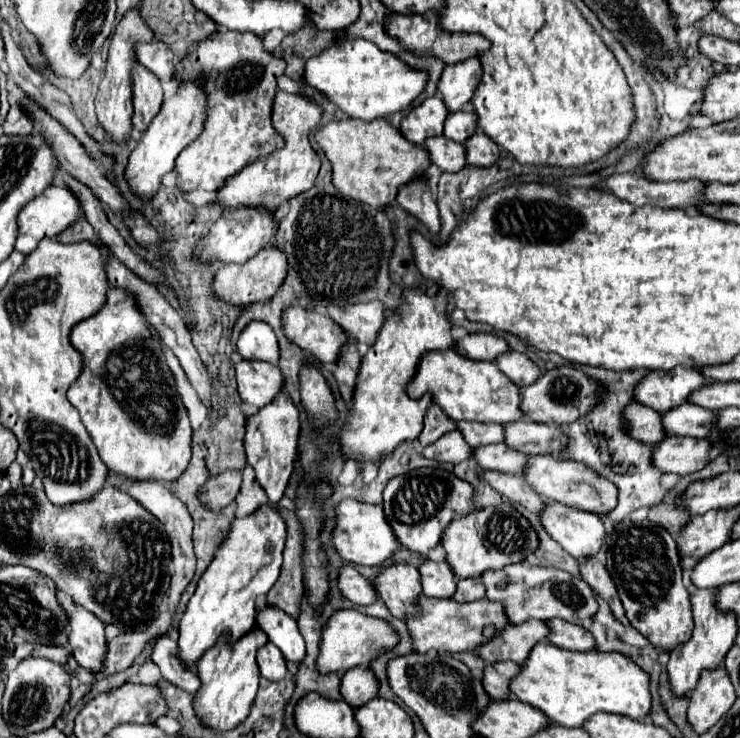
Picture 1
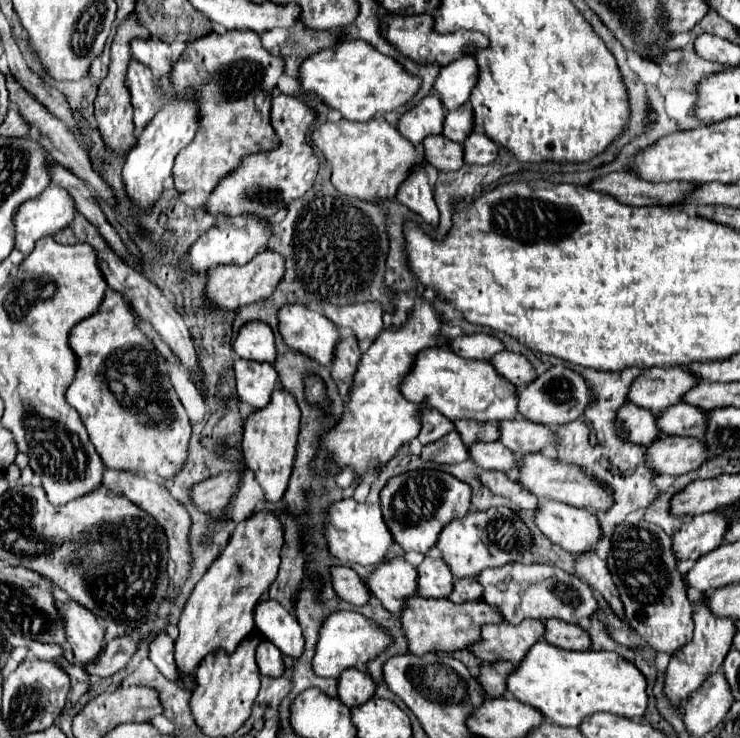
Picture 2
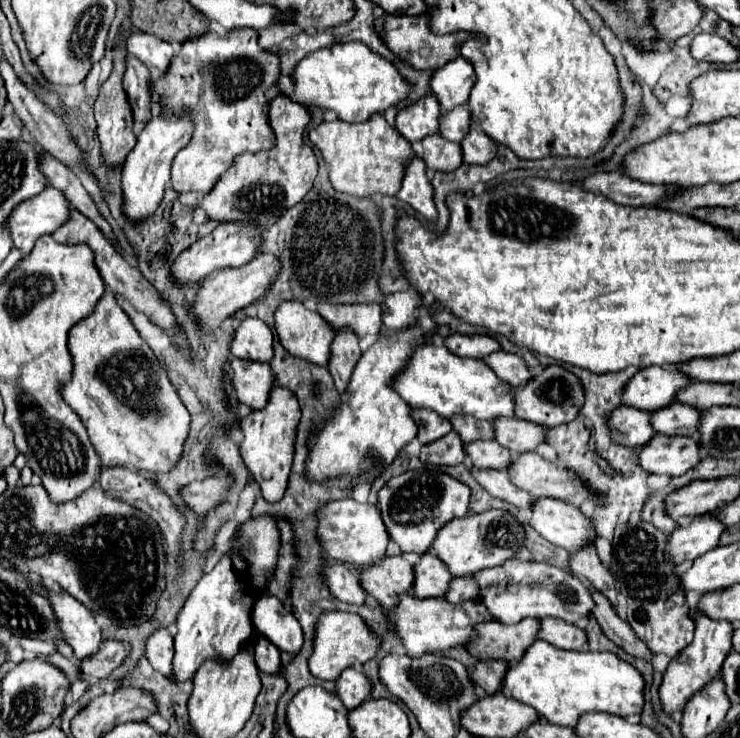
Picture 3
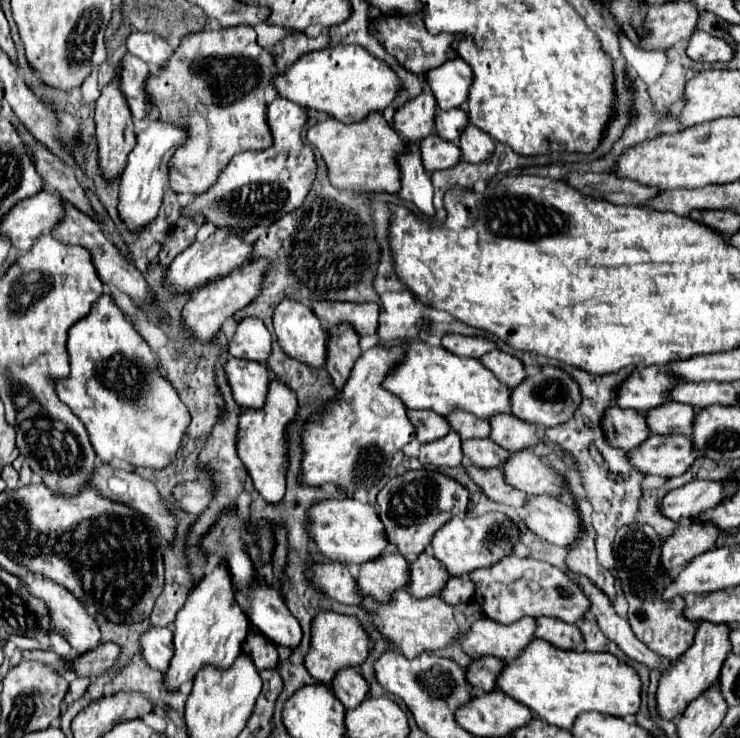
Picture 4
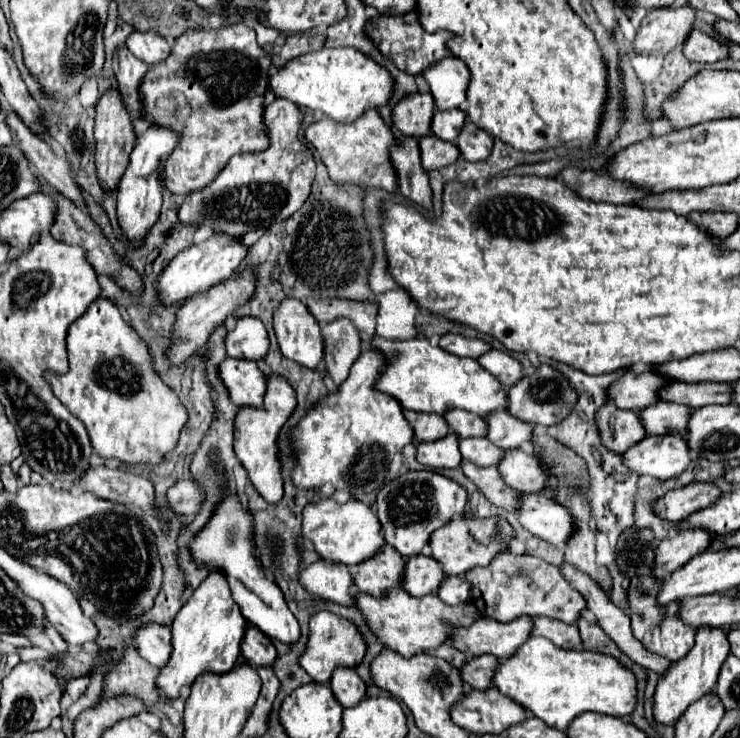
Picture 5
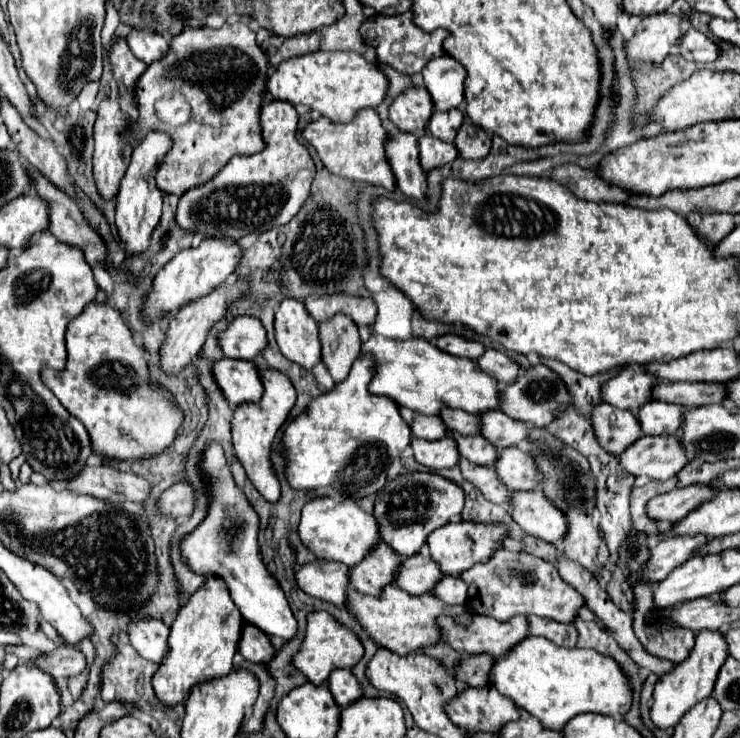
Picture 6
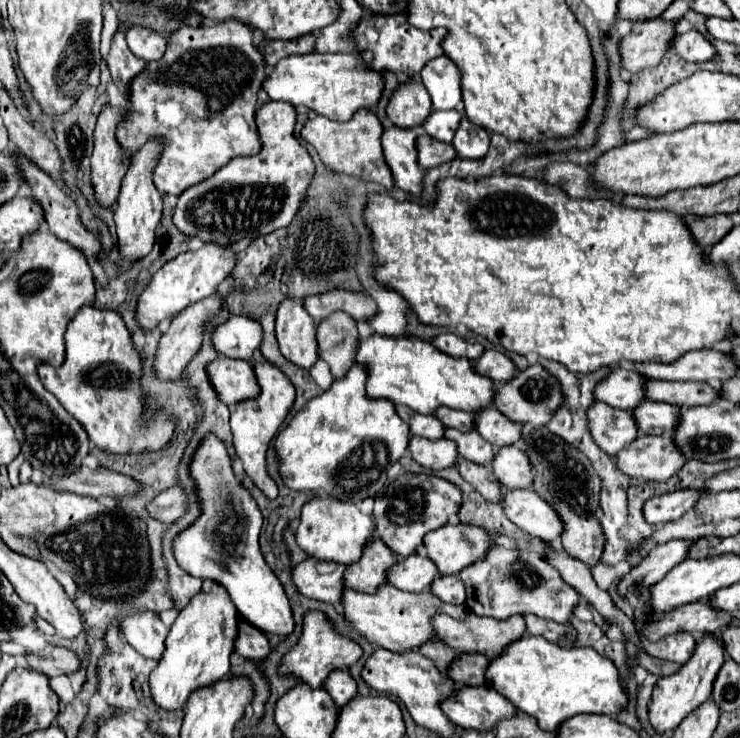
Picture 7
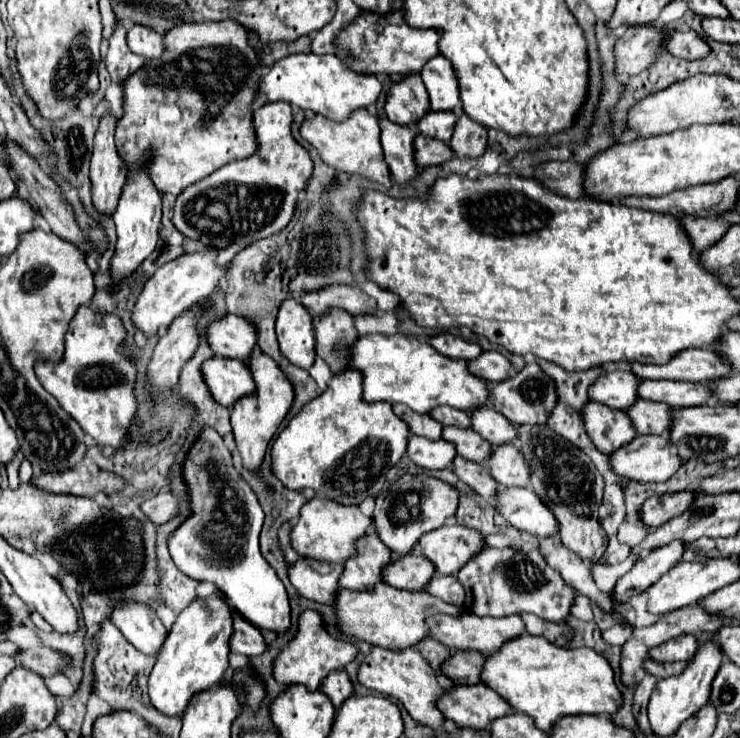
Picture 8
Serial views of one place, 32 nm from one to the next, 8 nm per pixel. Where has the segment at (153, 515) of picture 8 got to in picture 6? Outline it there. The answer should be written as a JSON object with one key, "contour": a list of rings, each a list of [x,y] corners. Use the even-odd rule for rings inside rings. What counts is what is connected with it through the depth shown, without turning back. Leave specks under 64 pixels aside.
{"contour":[[[178,482],[174,486],[170,486],[160,502],[158,502],[158,508],[170,516],[170,518],[180,518],[180,516],[190,516],[194,512],[194,488],[192,484],[188,482]]]}

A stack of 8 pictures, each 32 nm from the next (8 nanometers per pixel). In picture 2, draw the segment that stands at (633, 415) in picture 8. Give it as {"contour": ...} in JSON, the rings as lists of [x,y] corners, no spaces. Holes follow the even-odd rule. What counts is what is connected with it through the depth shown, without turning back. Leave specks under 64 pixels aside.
{"contour":[[[686,402],[670,406],[670,410],[658,414],[660,430],[670,436],[702,438],[706,436],[706,422],[708,422],[708,412]]]}

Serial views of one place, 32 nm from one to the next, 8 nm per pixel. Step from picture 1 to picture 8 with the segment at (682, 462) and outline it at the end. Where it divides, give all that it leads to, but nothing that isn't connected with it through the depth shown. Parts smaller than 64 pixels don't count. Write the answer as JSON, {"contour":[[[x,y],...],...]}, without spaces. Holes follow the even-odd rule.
{"contour":[[[636,436],[610,456],[614,472],[638,482],[666,482],[682,466],[670,438]]]}

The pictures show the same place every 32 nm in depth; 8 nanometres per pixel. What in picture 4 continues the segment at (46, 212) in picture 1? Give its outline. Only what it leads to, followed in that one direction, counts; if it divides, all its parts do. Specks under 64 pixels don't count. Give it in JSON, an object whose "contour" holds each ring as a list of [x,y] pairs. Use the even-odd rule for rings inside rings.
{"contour":[[[42,190],[34,198],[26,198],[6,214],[2,220],[4,234],[12,244],[26,254],[38,236],[52,232],[64,220],[66,202],[56,190]]]}

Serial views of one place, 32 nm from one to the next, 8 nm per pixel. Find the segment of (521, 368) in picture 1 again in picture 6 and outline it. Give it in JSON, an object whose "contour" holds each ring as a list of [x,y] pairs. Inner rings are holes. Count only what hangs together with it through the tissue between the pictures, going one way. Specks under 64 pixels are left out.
{"contour":[[[492,348],[486,350],[482,358],[478,358],[478,366],[486,374],[492,374],[502,386],[512,384],[520,374],[520,366],[512,358],[508,358],[504,352],[498,352]]]}

